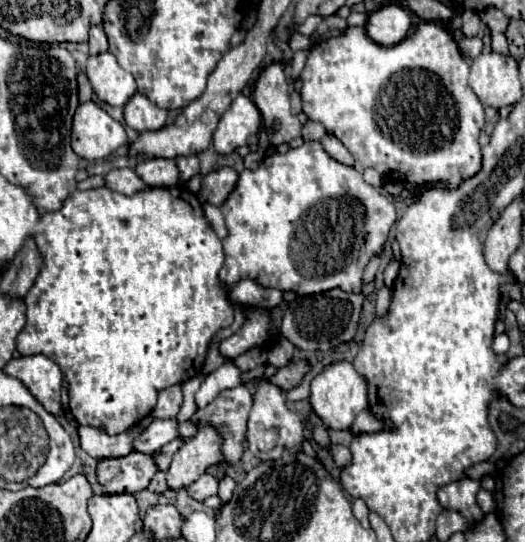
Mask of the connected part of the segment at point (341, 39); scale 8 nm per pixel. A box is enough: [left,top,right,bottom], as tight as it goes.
[301,21,485,189]

